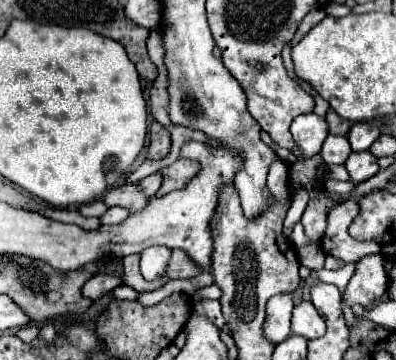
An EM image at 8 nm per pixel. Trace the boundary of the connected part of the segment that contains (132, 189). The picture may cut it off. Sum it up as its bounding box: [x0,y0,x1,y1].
[102,184,146,212]

